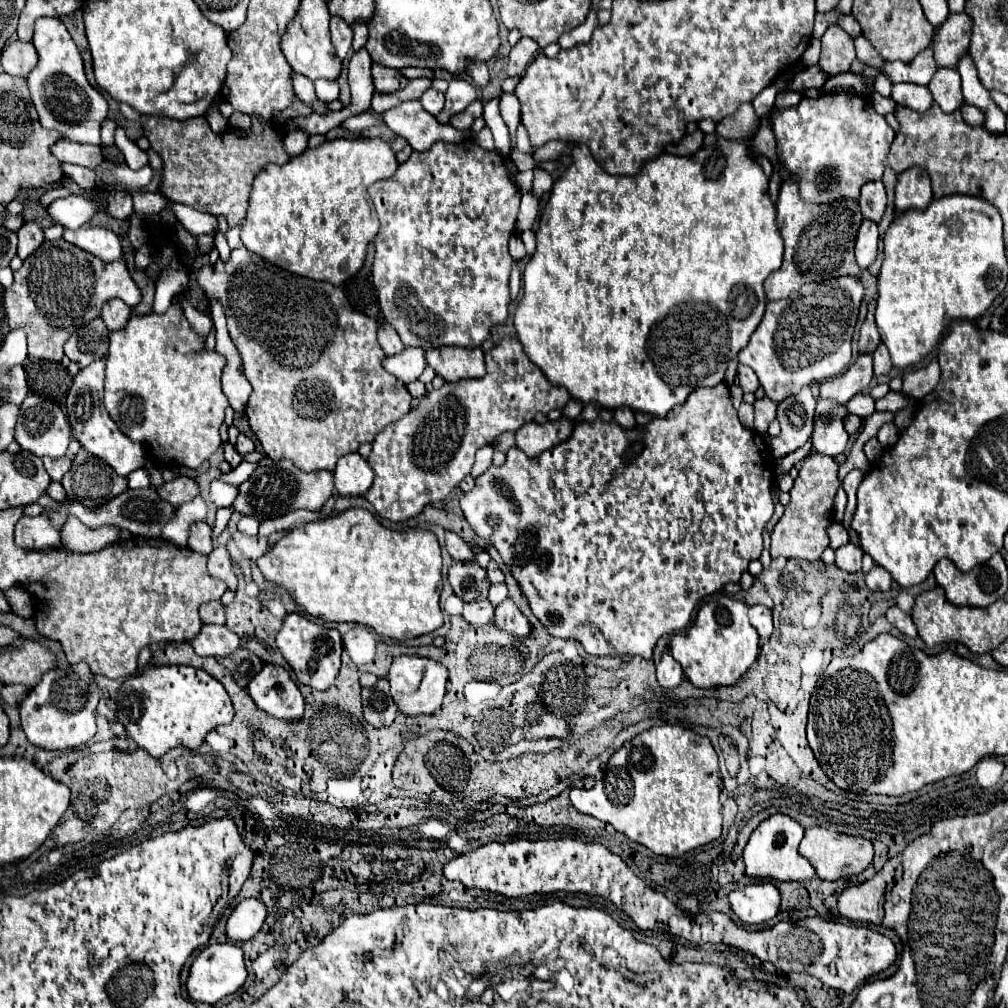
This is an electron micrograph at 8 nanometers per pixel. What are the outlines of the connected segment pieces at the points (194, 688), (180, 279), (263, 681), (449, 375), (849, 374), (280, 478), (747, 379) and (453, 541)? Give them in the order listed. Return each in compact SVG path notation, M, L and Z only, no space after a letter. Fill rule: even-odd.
M153 665L127 677L119 689L117 705L117 721L155 759L179 745L197 749L211 729L233 719L233 703L225 687L207 671L185 665Z
M165 267L157 279L157 293L155 293L155 313L165 313L165 307L171 305L173 295L181 293L189 283L189 273L173 267Z
M265 663L261 673L247 685L247 691L257 707L271 717L287 721L297 721L303 717L303 695L281 665Z
M437 347L427 351L427 365L445 381L461 381L485 375L483 351L479 347Z
M861 353L855 363L841 375L827 379L819 385L819 395L847 403L853 395L865 391L873 379L873 359L869 353Z
M277 461L271 465L259 467L245 483L239 485L237 501L233 503L241 515L251 515L261 521L287 515L291 509L309 509L319 511L325 501L333 495L333 473L331 471L313 471L305 473L295 467L293 461Z
M739 365L737 377L739 377L739 387L741 387L745 393L753 393L753 391L759 387L757 375L755 375L753 369L747 367L747 365Z
M451 531L445 535L445 547L447 547L449 555L453 557L453 561L469 561L469 559L473 559L471 547L459 535L455 535Z

